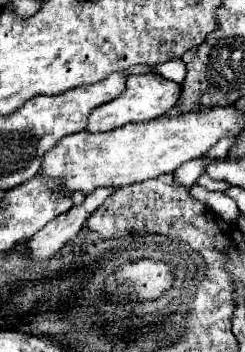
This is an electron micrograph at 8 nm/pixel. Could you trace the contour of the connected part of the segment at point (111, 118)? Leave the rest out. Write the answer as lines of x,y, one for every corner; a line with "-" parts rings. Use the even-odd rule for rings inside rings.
158,74
130,76
126,90
118,98
114,98
112,102
106,102
106,104
98,106
96,110
92,110
92,114
88,116
86,132
108,132
108,130
116,130
116,128
130,124
130,122
150,122
154,118
160,118
162,114
166,114
176,104
180,90
182,90
180,84
170,82

